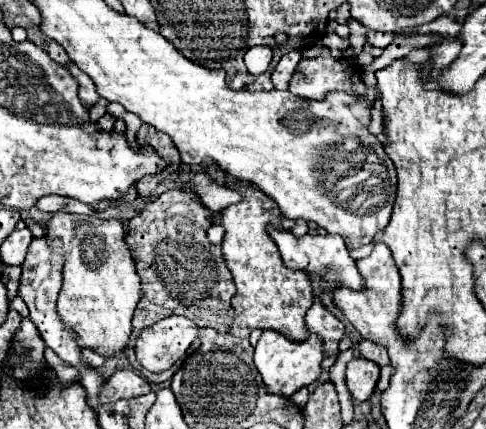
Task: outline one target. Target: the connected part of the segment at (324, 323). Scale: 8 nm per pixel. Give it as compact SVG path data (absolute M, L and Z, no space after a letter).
M314 298L314 304L306 314L306 326L310 332L318 334L324 340L326 356L338 354L338 344L344 336L344 324L324 308L320 298Z

